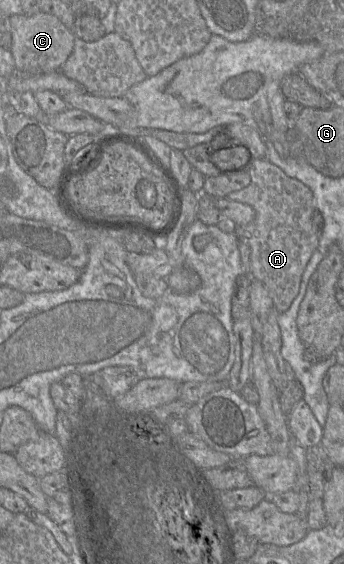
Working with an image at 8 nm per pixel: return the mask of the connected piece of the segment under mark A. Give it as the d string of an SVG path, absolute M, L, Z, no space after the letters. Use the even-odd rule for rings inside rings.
M266 158L254 159L248 171L250 184L238 191L231 192L226 198L248 204L256 212L255 219L249 224L236 228L238 241L246 244L250 249L252 278L261 281L267 288L274 307L278 313L286 312L299 293L302 274L312 254L318 248L319 237L314 224L313 193L305 184L287 176L277 165L272 164Z

